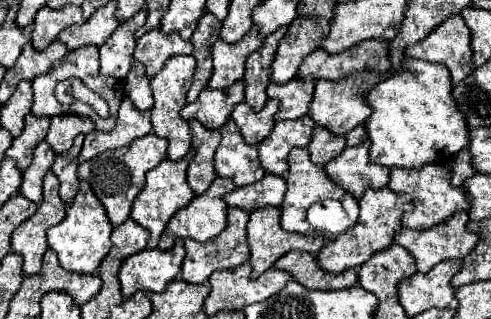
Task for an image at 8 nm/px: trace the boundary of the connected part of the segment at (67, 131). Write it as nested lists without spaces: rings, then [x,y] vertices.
[[[55,115],[55,117],[51,117],[51,129],[45,139],[53,147],[55,153],[65,153],[71,149],[73,139],[79,133],[91,133],[91,131],[95,131],[95,125],[89,117]]]

